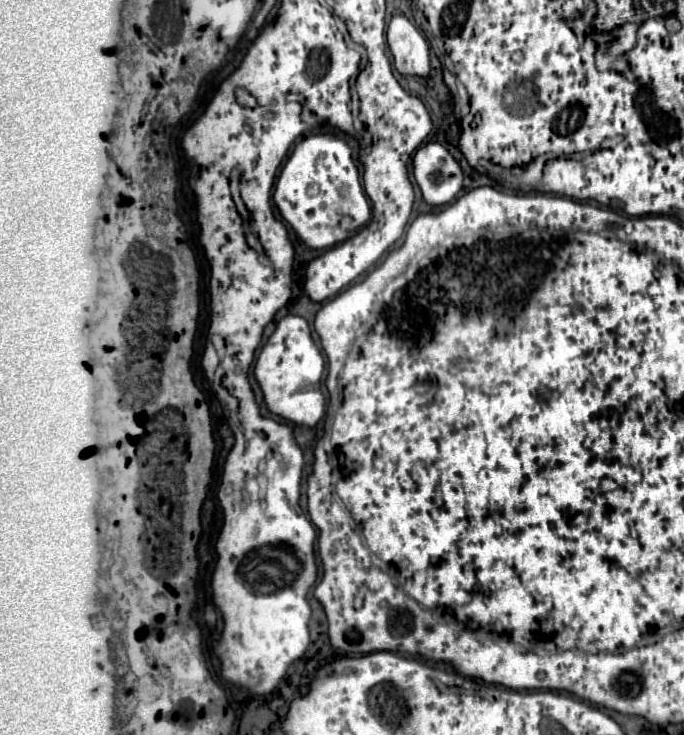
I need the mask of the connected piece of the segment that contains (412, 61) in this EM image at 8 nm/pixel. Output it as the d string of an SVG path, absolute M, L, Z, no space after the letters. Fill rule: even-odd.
M392 16L386 30L386 40L394 58L394 68L402 76L428 76L428 42L406 16Z

